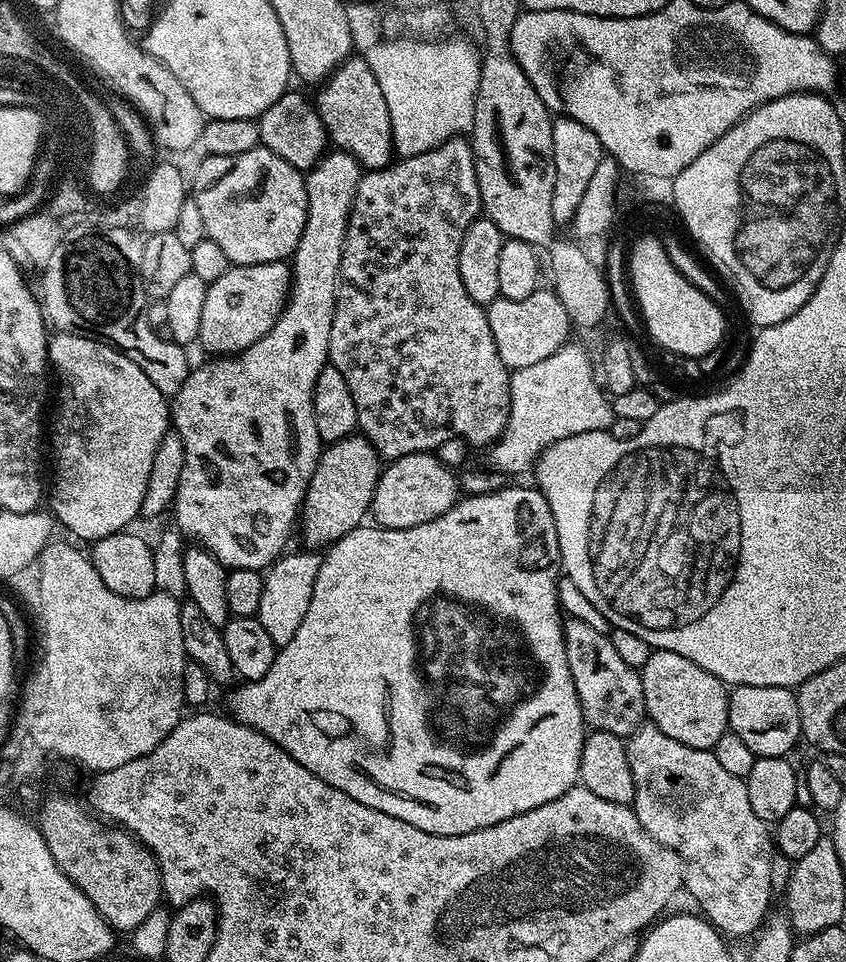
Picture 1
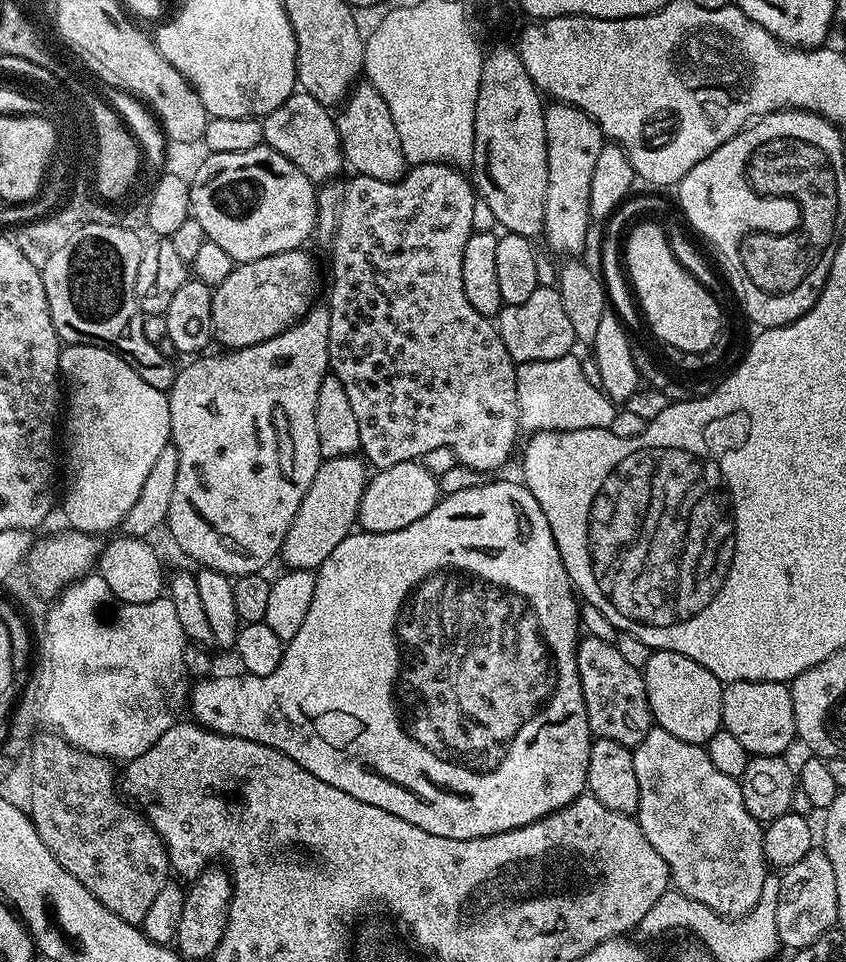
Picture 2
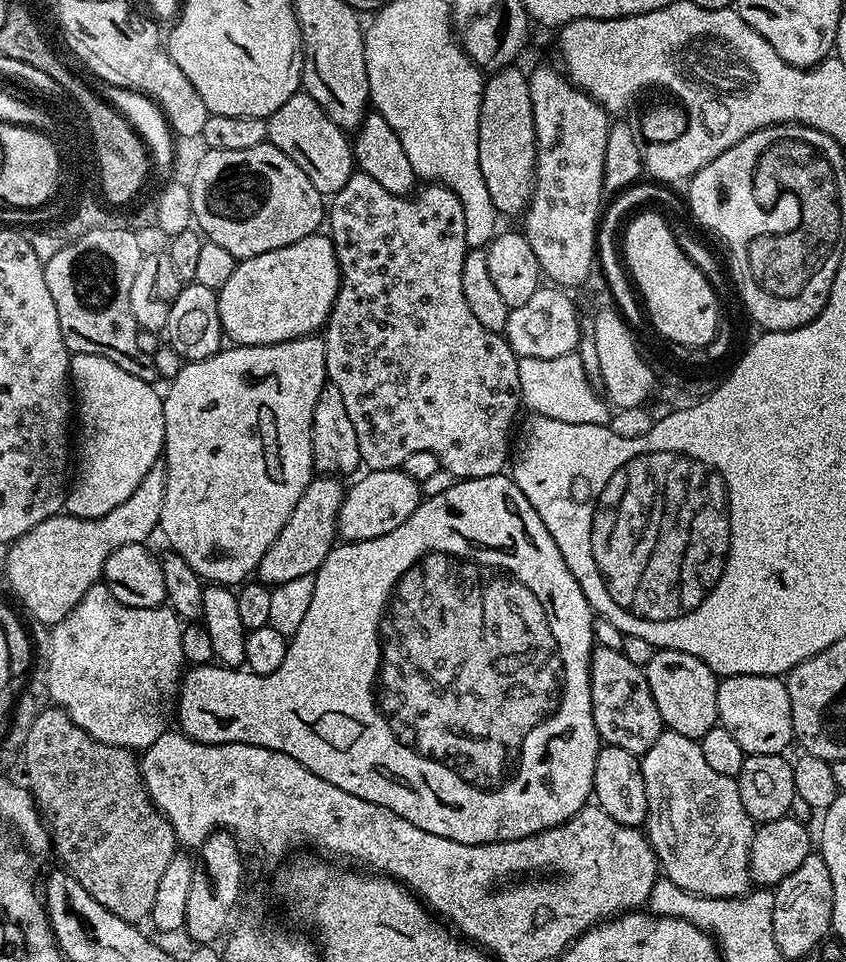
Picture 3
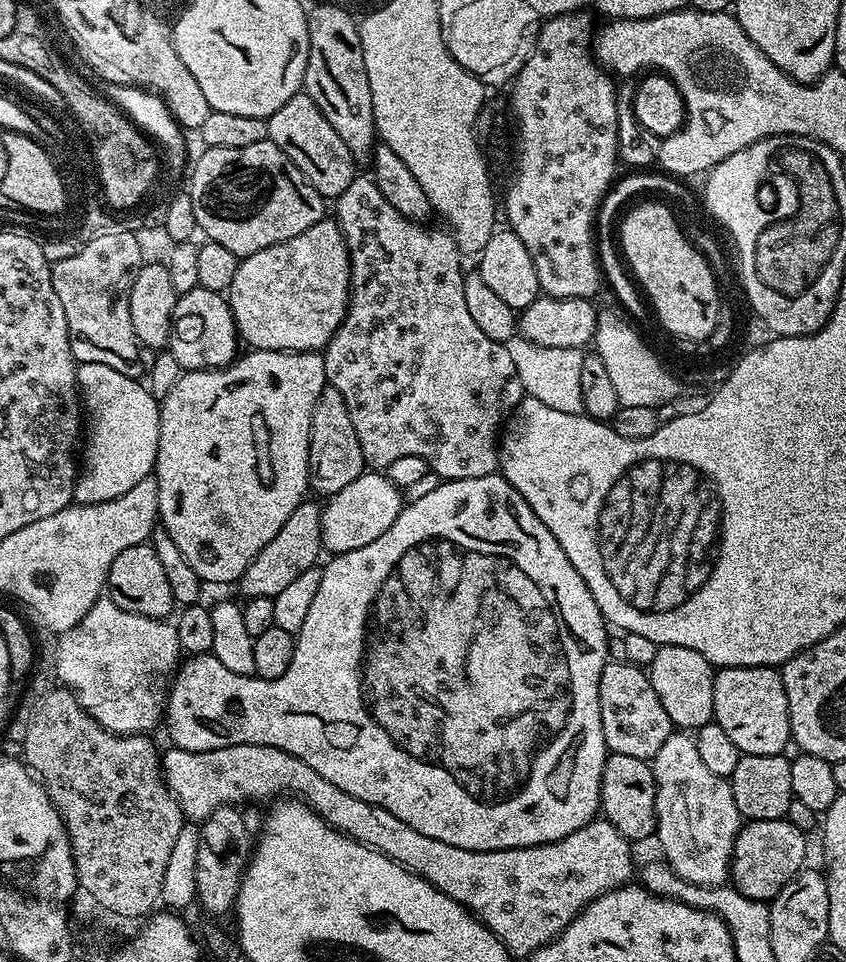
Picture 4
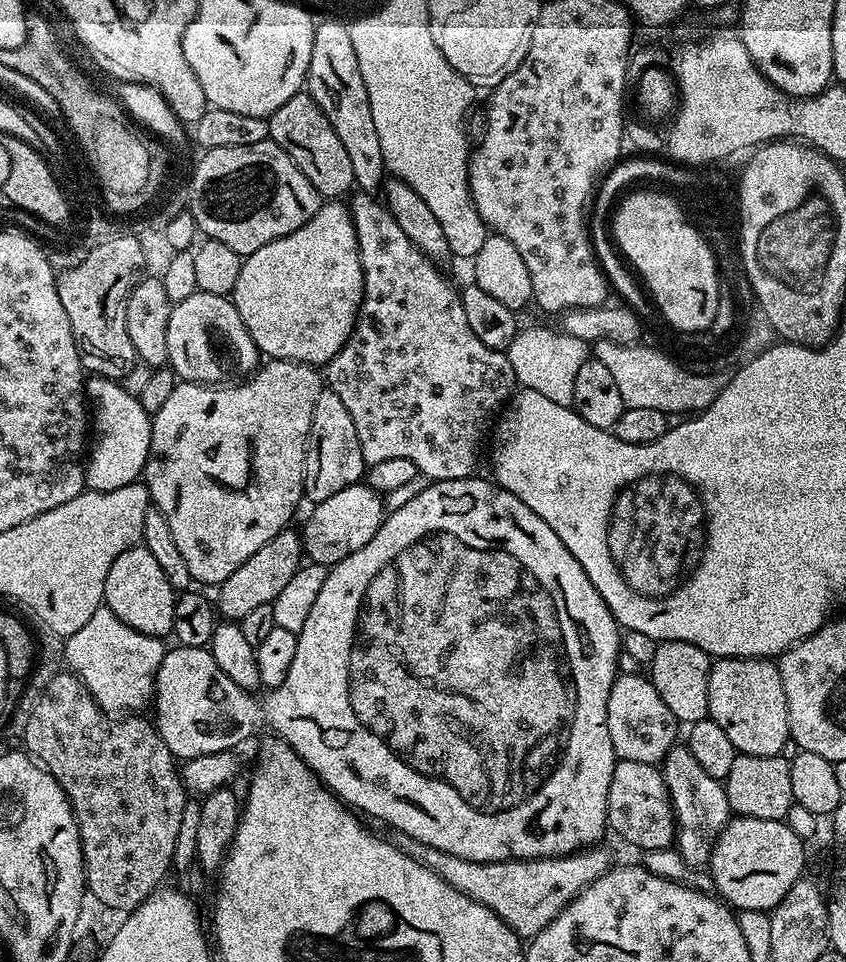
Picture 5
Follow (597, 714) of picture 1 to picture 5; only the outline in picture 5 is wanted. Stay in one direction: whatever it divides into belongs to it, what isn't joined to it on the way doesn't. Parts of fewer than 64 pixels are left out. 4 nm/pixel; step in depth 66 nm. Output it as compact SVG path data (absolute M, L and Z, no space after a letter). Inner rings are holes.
M634 673L617 675L612 684L606 706L606 726L610 730L610 742L617 760L654 765L659 765L668 751L677 747L676 735L682 732L674 714L670 714L666 702L662 702L662 694L654 690L651 679L647 675Z

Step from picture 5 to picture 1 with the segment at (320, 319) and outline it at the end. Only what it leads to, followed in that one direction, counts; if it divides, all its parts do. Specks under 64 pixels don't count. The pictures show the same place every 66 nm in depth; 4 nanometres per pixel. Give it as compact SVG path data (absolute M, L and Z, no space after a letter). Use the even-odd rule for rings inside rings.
M285 261L265 264L238 264L229 267L222 278L208 285L206 303L202 305L199 347L217 357L245 352L278 322L292 290L292 269Z

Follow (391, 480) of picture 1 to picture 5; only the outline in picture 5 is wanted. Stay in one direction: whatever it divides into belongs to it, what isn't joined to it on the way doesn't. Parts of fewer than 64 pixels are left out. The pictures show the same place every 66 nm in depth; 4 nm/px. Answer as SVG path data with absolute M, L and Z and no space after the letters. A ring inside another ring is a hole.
M367 483L351 484L346 490L338 490L331 498L311 509L308 521L302 527L302 539L307 559L313 564L331 566L342 562L354 550L362 550L384 521L386 509L378 493Z

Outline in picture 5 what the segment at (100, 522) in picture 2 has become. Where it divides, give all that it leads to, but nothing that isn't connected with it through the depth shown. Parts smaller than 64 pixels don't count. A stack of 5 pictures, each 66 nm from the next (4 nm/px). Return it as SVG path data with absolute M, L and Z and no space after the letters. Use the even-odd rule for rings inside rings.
M93 375L87 381L86 392L96 399L96 408L94 404L94 439L86 456L85 485L94 492L109 492L137 483L148 465L152 416L142 406L139 395L126 391L123 383Z

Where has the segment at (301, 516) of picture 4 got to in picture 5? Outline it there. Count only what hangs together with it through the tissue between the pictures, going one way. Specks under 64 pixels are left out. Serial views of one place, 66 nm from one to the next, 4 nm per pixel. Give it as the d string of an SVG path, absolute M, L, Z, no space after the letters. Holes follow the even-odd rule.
M289 526L283 532L279 532L266 546L261 546L255 554L250 554L230 578L226 578L218 585L220 592L220 604L218 600L218 612L225 621L238 622L250 614L250 610L255 610L257 606L271 604L278 594L282 594L282 589L286 587L286 582L294 578L296 571L302 567L305 559L304 541L299 531L295 532L295 527Z

